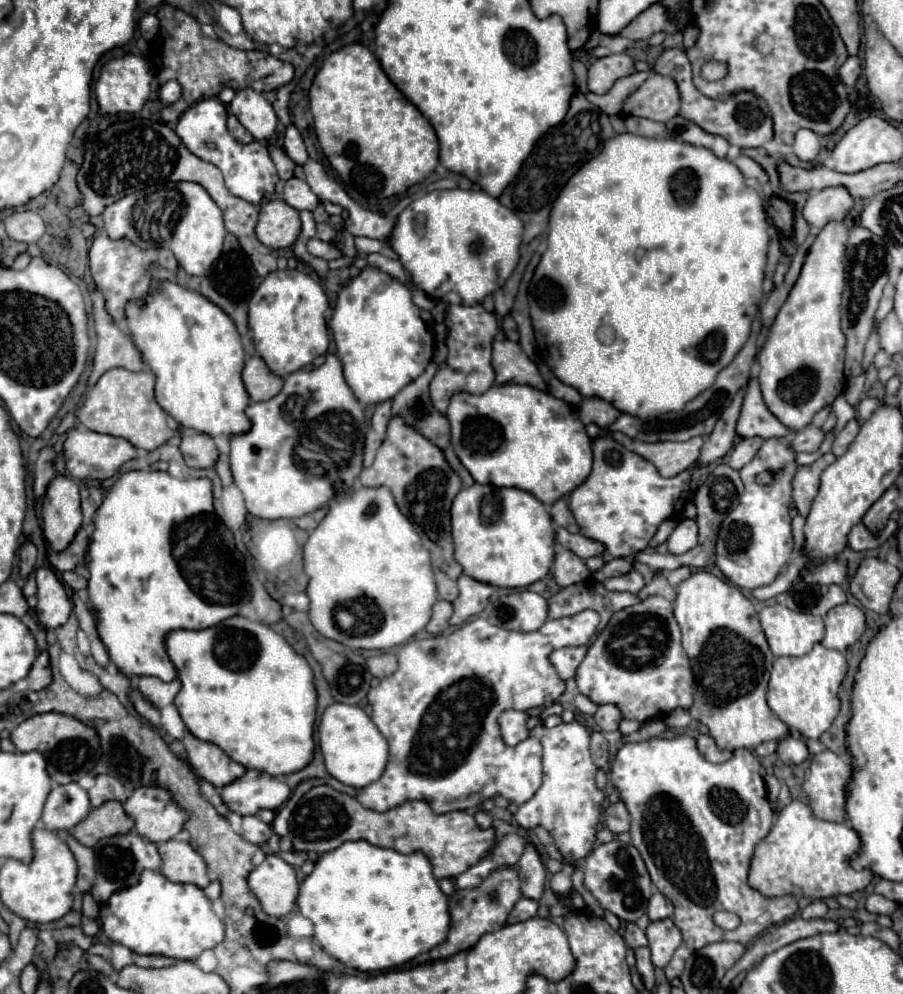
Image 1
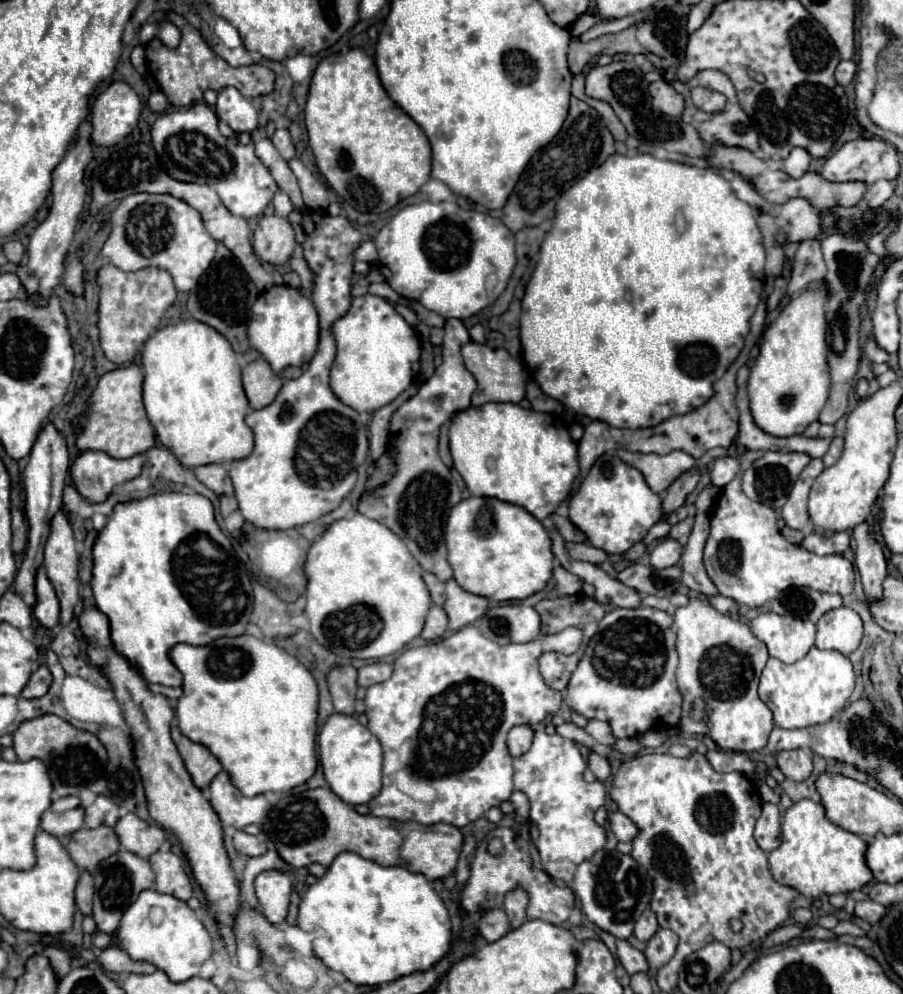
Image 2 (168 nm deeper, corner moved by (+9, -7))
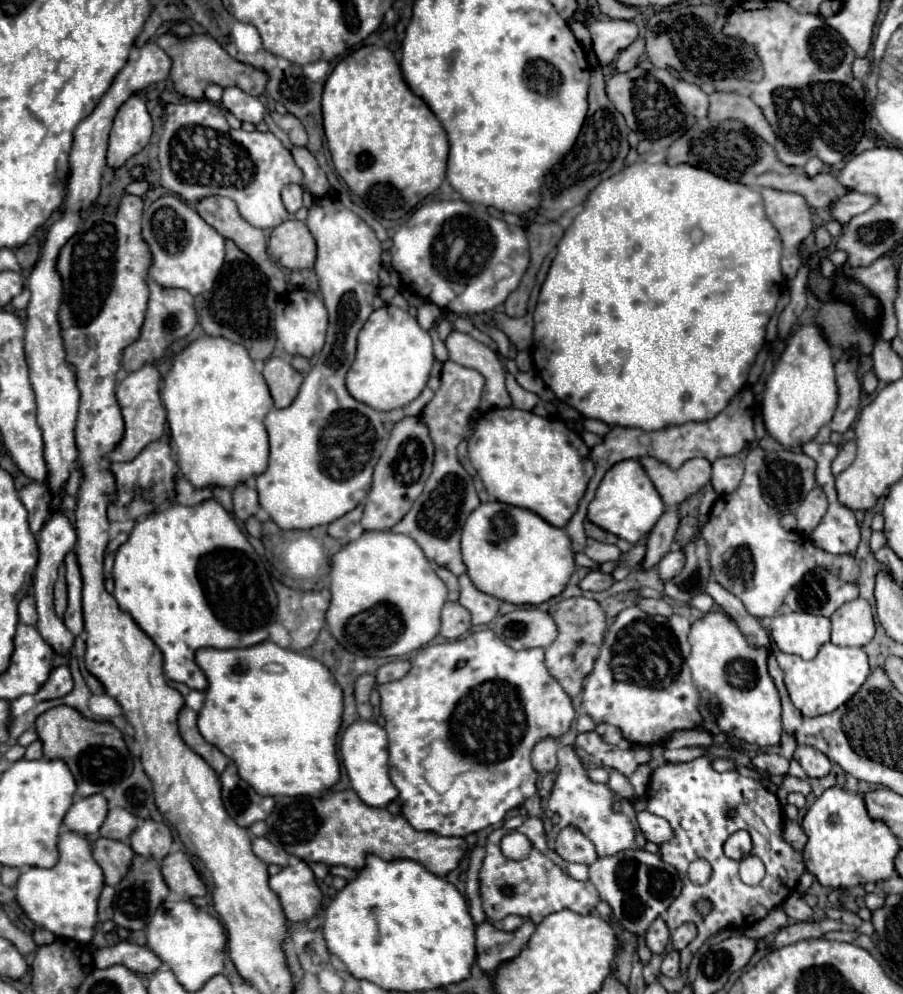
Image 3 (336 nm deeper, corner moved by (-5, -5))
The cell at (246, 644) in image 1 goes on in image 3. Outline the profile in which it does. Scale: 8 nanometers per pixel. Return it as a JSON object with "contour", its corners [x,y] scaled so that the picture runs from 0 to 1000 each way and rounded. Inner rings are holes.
{"contour":[[[292,644],[277,652],[221,652],[217,668],[230,684],[228,704],[219,716],[219,734],[264,771],[266,783],[290,801],[354,801],[377,783],[372,738],[379,724],[379,696],[363,672],[334,656]]]}

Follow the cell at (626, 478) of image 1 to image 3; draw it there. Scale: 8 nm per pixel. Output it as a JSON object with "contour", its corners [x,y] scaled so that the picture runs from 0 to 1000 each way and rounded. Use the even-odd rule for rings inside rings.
{"contour":[[[689,463],[680,467],[667,481],[658,503],[651,509],[651,523],[660,529],[669,531],[671,535],[682,537],[684,541],[704,547],[707,543],[715,541],[729,521],[735,517],[735,505],[726,495],[720,479],[711,471],[707,463]]]}

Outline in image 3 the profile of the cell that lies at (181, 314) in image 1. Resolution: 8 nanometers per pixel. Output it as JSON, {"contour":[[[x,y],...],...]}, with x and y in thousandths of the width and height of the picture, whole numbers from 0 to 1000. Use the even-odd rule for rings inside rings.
{"contour":[[[221,338],[210,344],[199,356],[195,356],[184,380],[179,382],[179,406],[186,416],[188,439],[197,449],[199,471],[204,479],[217,491],[266,487],[277,479],[292,475],[297,467],[297,437],[292,431],[292,419],[303,410],[297,398],[297,388],[288,374],[283,374],[275,352],[246,338]]]}

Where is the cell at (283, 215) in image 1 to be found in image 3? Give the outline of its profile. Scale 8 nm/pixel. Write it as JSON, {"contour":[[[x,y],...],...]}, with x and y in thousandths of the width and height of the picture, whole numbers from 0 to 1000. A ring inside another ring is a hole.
{"contour":[[[328,219],[315,221],[299,235],[297,254],[315,270],[339,272],[348,268],[350,243],[341,233],[341,227]]]}

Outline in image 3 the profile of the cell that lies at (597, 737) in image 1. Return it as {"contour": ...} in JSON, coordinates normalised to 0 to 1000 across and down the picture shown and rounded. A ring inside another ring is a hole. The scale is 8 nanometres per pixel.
{"contour":[[[676,775],[676,785],[673,785],[673,791],[687,801],[687,803],[695,803],[695,805],[702,805],[702,795],[700,795],[700,789],[695,787],[695,783],[684,777],[684,775]]]}

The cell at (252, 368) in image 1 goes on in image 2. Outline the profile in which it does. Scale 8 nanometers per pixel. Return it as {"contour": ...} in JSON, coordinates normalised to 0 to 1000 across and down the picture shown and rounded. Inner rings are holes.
{"contour":[[[281,362],[281,364],[277,364],[268,372],[268,384],[270,384],[272,398],[277,402],[277,408],[281,412],[303,404],[308,392],[315,386],[312,378],[306,376],[295,362]]]}

